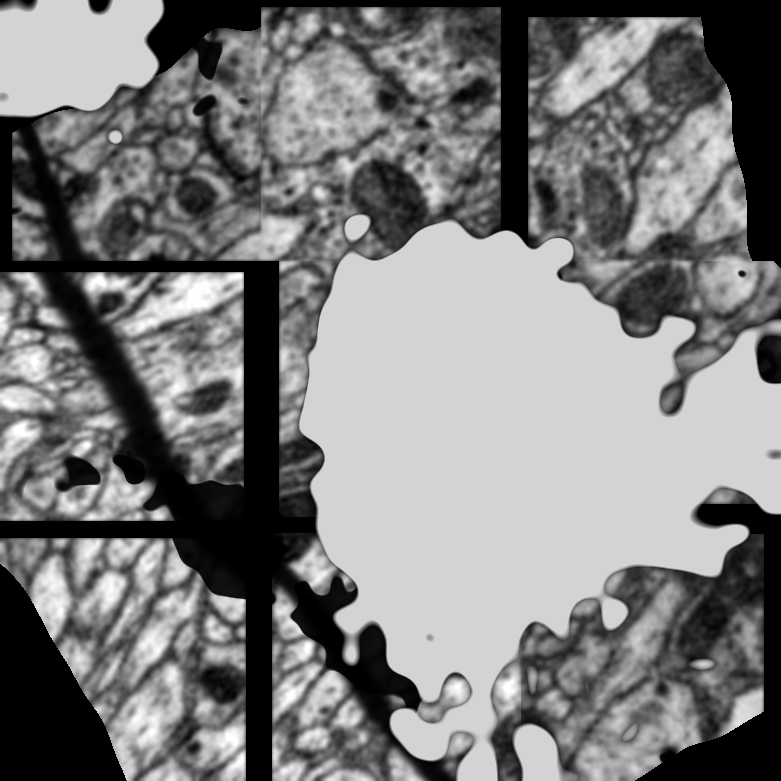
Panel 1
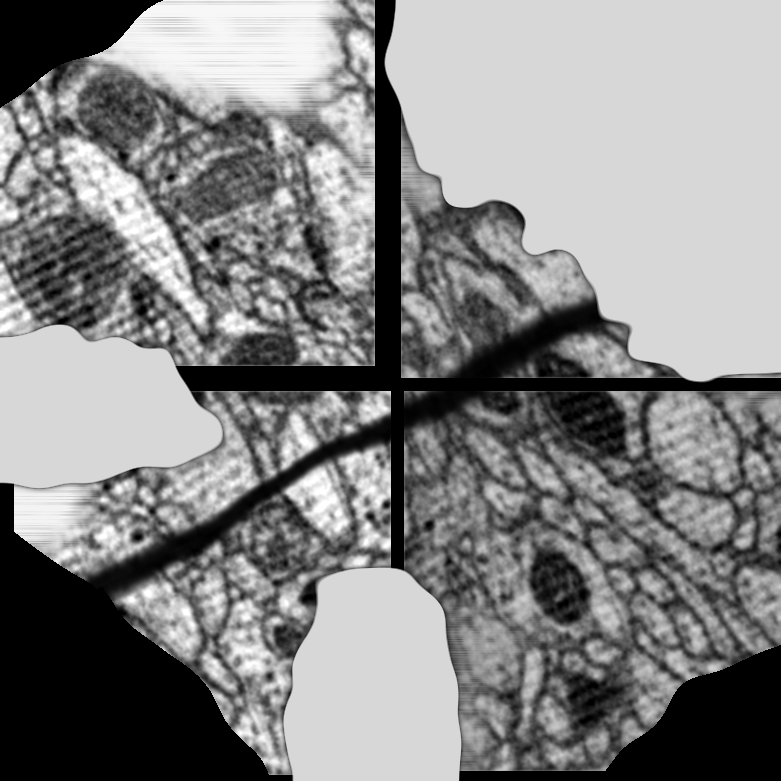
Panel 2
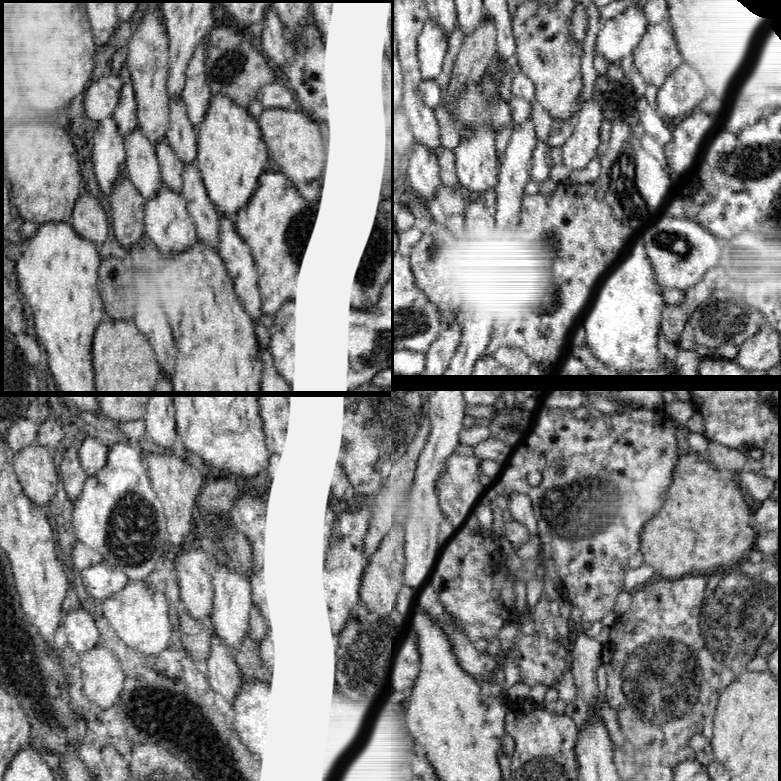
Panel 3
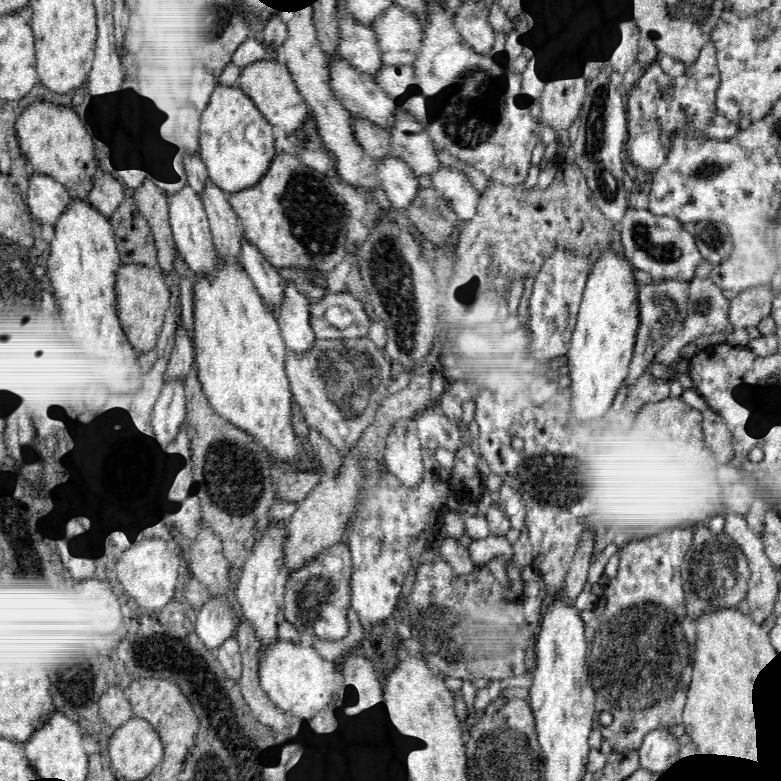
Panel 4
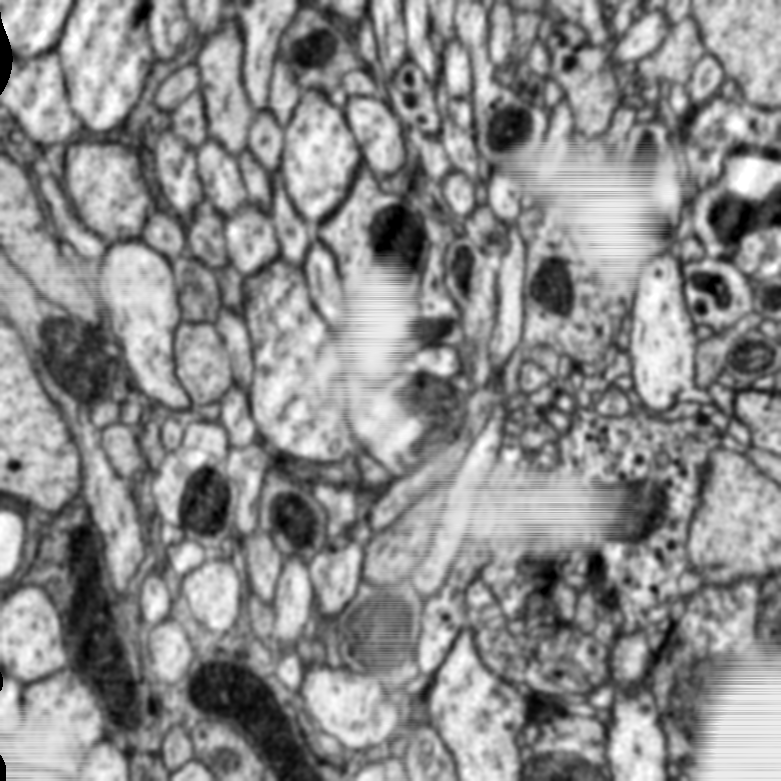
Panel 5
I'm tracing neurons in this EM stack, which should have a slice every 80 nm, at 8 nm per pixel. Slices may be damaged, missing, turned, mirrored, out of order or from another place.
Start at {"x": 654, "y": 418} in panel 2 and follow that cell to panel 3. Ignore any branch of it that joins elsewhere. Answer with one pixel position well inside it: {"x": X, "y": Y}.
{"x": 231, "y": 153}

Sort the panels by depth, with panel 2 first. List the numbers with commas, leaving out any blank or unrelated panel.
2, 4, 1, 5, 3

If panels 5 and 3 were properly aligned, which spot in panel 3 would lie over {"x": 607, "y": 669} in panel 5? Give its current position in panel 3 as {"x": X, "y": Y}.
{"x": 567, "y": 662}

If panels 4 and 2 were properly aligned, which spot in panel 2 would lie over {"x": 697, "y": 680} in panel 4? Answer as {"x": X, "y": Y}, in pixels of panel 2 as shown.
{"x": 7, "y": 285}

